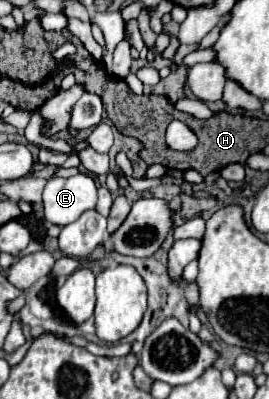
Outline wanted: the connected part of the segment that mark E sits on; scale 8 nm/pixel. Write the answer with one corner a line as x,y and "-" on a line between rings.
88,174
70,178
50,178
44,188
44,214
46,220
66,226
80,218
82,212
96,206
96,184

